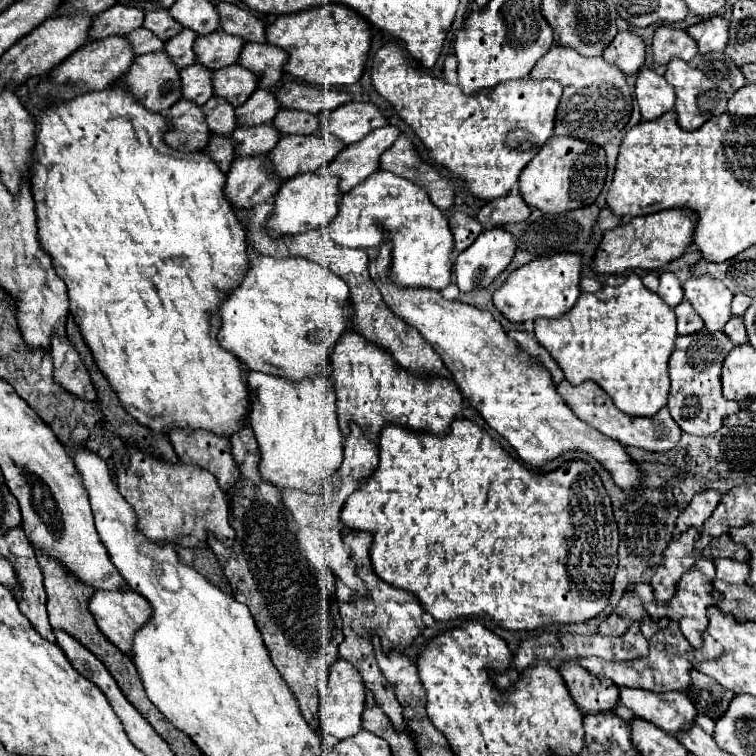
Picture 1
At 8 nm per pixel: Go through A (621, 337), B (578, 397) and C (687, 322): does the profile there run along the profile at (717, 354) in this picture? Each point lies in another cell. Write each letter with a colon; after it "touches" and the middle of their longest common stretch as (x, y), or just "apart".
A: touches (668, 371)
B: touches (673, 419)
C: touches (691, 333)

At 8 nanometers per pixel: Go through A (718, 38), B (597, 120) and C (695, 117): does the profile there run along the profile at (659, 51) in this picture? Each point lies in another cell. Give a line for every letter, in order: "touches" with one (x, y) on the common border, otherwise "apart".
A: touches (694, 40)
B: apart
C: touches (679, 59)

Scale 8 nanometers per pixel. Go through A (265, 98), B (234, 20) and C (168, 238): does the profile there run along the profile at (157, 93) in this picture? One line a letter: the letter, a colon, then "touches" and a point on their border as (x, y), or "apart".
A: apart
B: apart
C: touches (137, 100)

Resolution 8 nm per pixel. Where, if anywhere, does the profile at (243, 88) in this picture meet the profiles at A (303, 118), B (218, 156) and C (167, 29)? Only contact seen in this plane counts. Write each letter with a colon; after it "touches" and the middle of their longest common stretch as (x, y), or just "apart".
A: apart
B: apart
C: apart

